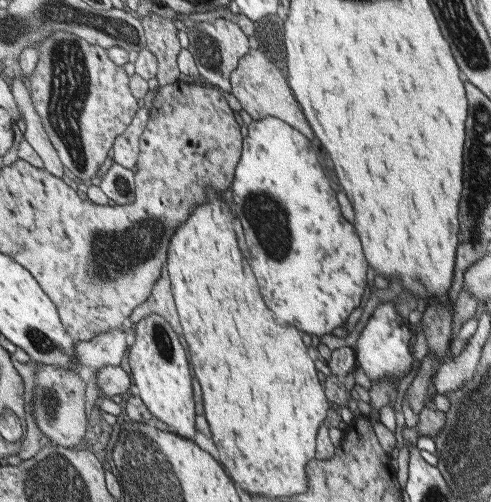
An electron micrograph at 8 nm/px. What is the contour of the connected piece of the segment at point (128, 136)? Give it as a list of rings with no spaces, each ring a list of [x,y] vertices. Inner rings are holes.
[[[146,107],[139,108],[132,117],[130,124],[124,129],[121,137],[113,143],[112,161],[127,170],[138,165],[139,146],[138,137],[142,134],[146,121],[148,120],[149,110]]]

